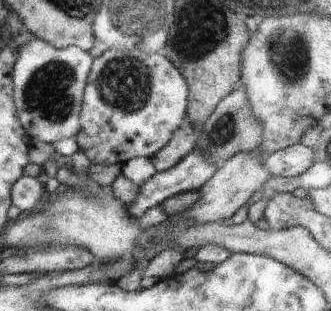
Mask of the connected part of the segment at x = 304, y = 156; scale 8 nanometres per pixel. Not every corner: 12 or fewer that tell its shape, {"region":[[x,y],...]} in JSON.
{"region":[[303,143],[266,155],[271,176],[298,176],[314,152]]}

